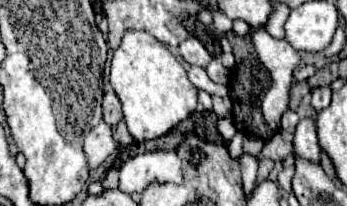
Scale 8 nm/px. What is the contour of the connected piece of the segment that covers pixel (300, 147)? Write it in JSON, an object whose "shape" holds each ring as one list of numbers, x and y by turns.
{"shape":[[309,116,301,118,295,128,295,154,303,156,307,160,313,160,313,162,319,162,319,158,321,158,315,122]]}

